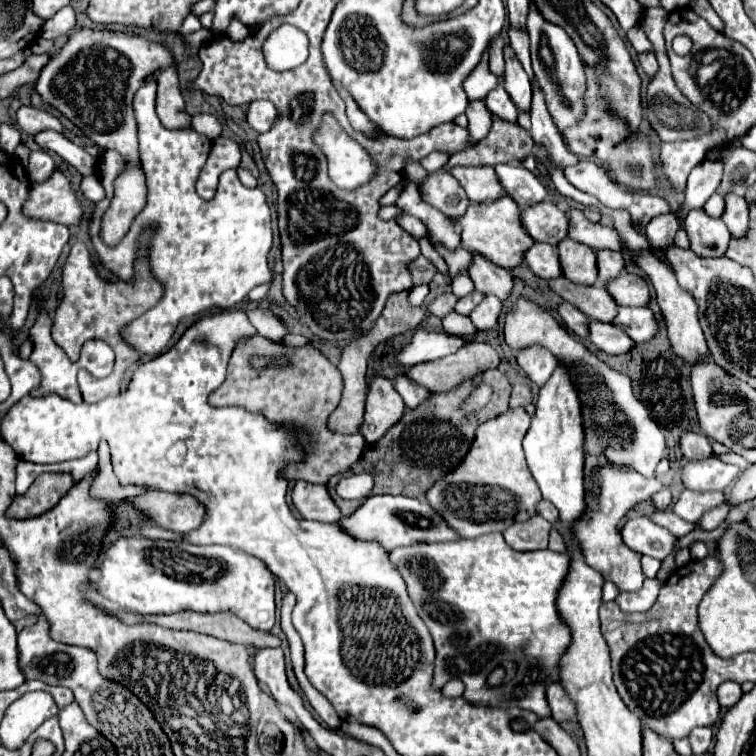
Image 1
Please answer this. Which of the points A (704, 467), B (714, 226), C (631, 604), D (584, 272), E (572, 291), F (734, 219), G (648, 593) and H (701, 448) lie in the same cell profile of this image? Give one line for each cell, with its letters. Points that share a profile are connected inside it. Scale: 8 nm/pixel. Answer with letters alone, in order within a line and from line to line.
A
B
C G
D
E
F
H

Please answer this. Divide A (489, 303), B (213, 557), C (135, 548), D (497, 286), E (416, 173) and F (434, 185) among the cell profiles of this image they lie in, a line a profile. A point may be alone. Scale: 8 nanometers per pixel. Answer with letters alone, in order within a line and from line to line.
A
B C
D
E
F

